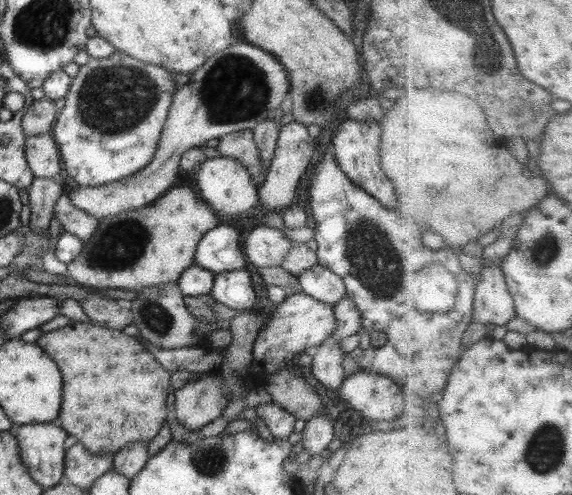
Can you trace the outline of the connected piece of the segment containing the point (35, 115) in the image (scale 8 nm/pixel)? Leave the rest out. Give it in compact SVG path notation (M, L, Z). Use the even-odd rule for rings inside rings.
M42 98L31 104L31 107L29 107L29 110L23 117L21 128L28 137L45 135L45 133L50 133L53 123L55 123L56 115L56 103Z

